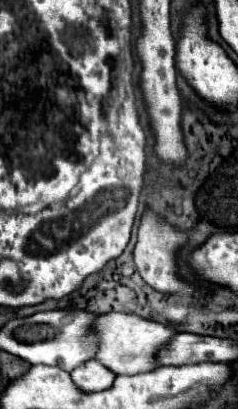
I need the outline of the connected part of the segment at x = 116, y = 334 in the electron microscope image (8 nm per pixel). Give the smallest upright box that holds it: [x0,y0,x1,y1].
[91,312,175,374]

